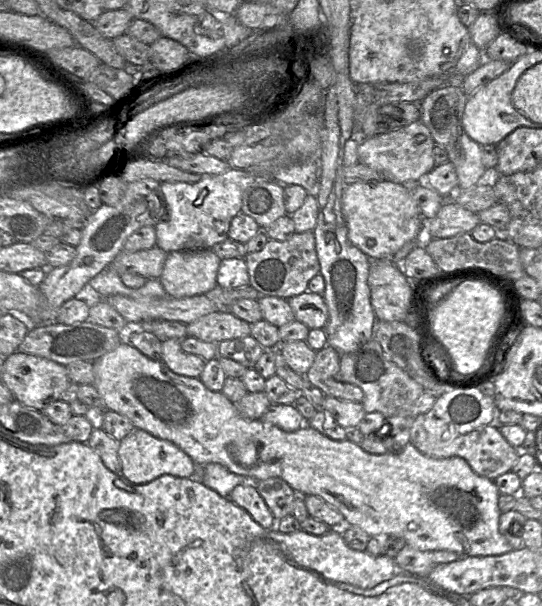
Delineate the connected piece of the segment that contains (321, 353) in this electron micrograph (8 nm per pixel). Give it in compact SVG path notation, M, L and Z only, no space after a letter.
M327 344L316 352L314 362L307 371L305 378L326 396L361 403L364 397L362 389L354 384L337 381L336 375L339 370L340 354Z

